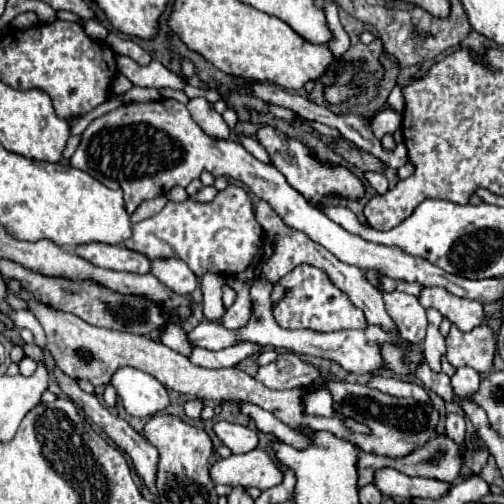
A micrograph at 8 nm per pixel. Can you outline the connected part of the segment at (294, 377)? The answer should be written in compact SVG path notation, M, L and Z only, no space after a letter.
M281 353L273 363L259 367L255 379L269 389L295 389L317 381L319 371L295 353Z

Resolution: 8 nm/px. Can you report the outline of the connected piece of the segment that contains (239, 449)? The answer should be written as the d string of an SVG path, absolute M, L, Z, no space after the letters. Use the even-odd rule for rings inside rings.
M215 421L213 433L233 451L233 453L245 453L257 447L257 433L249 427L235 425L229 421Z

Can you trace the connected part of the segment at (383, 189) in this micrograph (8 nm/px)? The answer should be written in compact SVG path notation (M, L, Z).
M365 173L365 177L367 177L367 181L369 181L369 185L379 193L379 195L385 195L387 193L387 189L389 189L389 183L387 183L387 177L385 175L381 175L381 173Z

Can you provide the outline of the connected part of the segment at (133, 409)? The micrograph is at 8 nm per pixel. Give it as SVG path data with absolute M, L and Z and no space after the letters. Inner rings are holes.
M123 367L117 371L111 385L117 389L125 411L135 417L151 417L169 407L167 389L151 375L133 367Z

